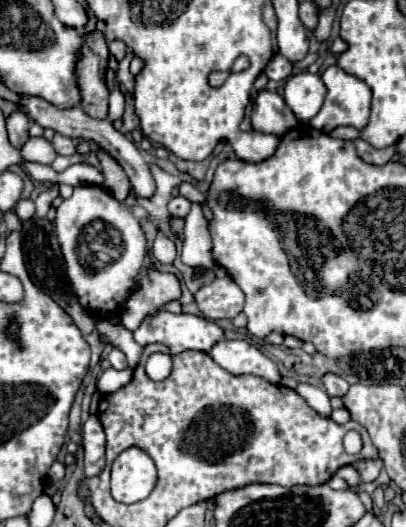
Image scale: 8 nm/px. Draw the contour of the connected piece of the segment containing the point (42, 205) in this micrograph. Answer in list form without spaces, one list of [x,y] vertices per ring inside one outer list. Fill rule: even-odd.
[[[53,183],[49,189],[45,189],[37,199],[35,199],[35,205],[37,205],[37,217],[45,217],[49,207],[51,207],[51,201],[59,197],[59,183]]]

